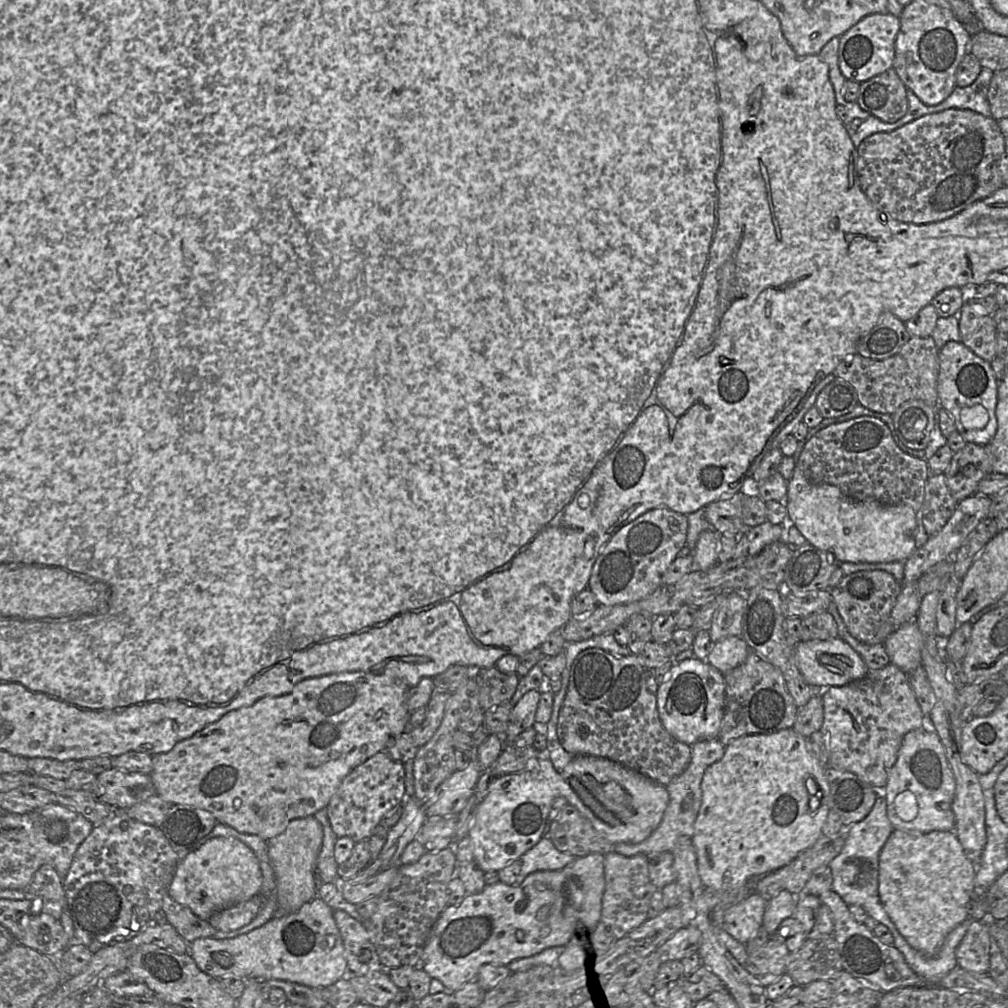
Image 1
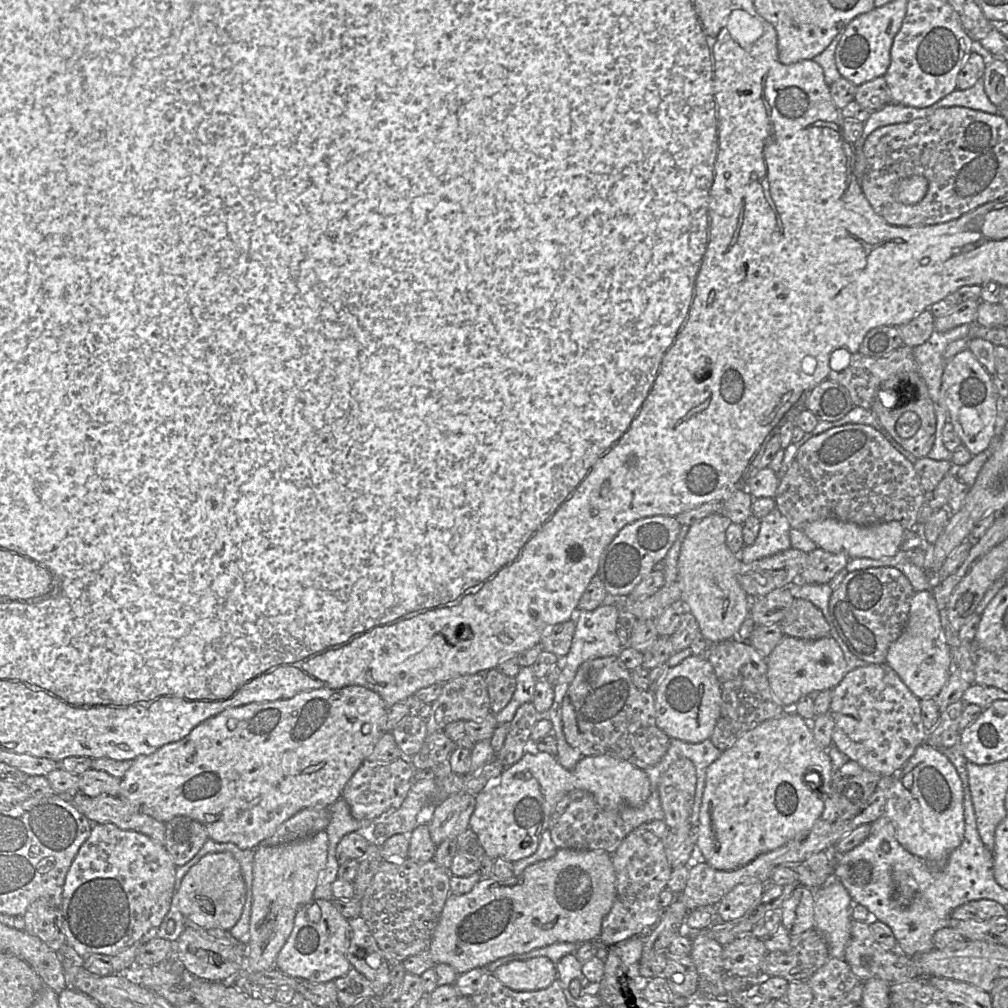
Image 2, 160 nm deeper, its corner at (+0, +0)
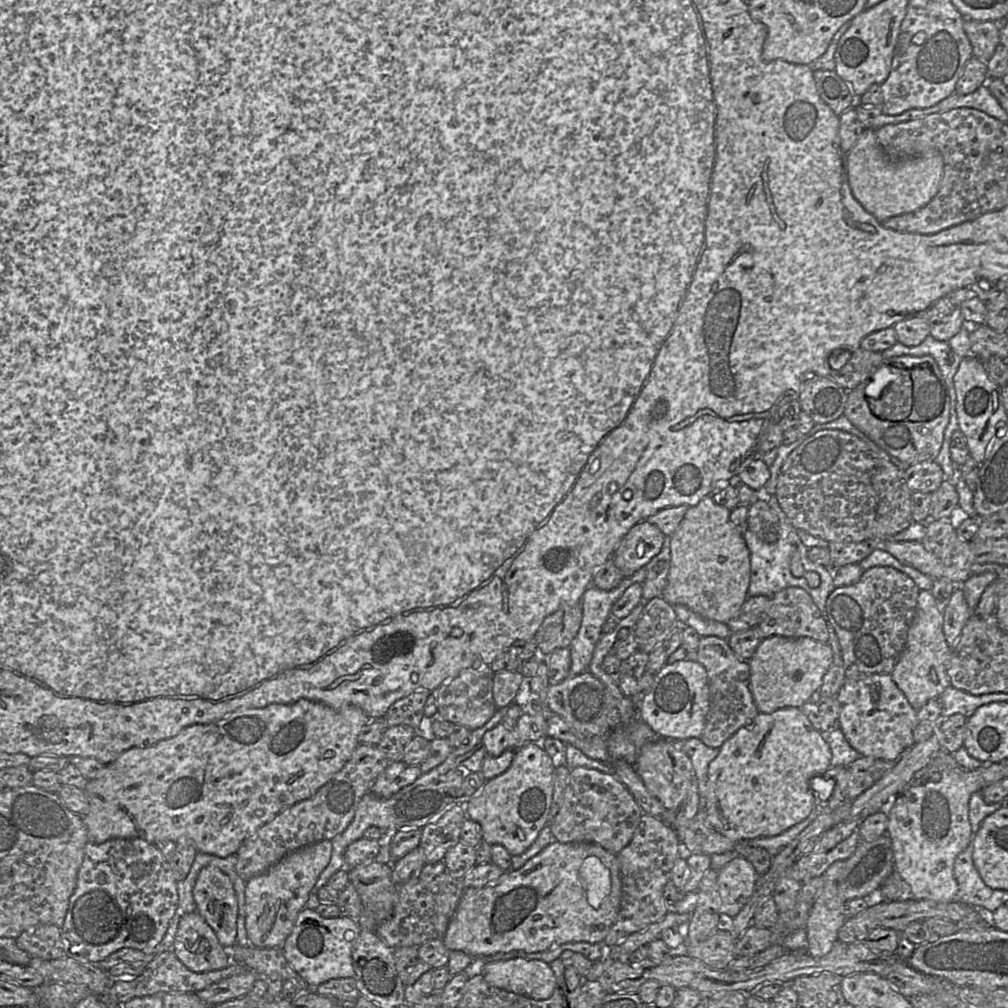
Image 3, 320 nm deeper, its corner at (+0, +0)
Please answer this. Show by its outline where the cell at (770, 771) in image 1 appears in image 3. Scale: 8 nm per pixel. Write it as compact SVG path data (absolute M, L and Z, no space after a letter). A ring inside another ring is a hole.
M785 707L785 708L777 709L776 711L771 712L771 713L758 713L757 716L753 719L753 721L750 724L746 725L745 727L740 728L737 732L735 732L730 738L728 738L723 743L723 745L720 747L718 756L713 761L711 761L711 763L709 764L709 767L708 767L708 782L707 782L707 798L706 798L706 807L705 807L705 812L707 814L708 822L717 832L719 832L720 834L724 835L725 837L727 837L731 840L750 840L750 839L757 838L757 837L770 837L770 836L776 836L776 835L783 833L784 831L788 830L792 826L794 826L794 825L798 824L799 822L803 821L804 819L806 819L810 815L810 813L816 807L817 797L818 797L819 800L823 800L819 797L819 793L820 793L821 788L823 788L824 791L829 791L828 785L825 786L825 787L821 787L821 786L819 786L820 785L819 783L822 780L828 779L828 776L825 776L824 774L831 767L831 758L832 758L831 749L830 749L830 746L829 746L827 740L826 740L825 733L818 731L817 729L815 729L812 726L809 719L802 712L801 708Z

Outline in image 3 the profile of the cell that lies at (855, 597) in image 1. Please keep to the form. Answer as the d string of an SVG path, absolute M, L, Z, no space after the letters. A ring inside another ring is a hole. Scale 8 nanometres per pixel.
M888 566L864 570L856 583L831 592L826 610L839 639L846 680L870 674L891 675L904 650L919 592L909 576Z

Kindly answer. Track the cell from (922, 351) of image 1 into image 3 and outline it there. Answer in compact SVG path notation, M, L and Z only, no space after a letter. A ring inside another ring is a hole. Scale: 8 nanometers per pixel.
M859 347L851 353L842 368L831 370L829 378L845 390L853 390L866 381L883 361L884 357L880 352L864 350Z

